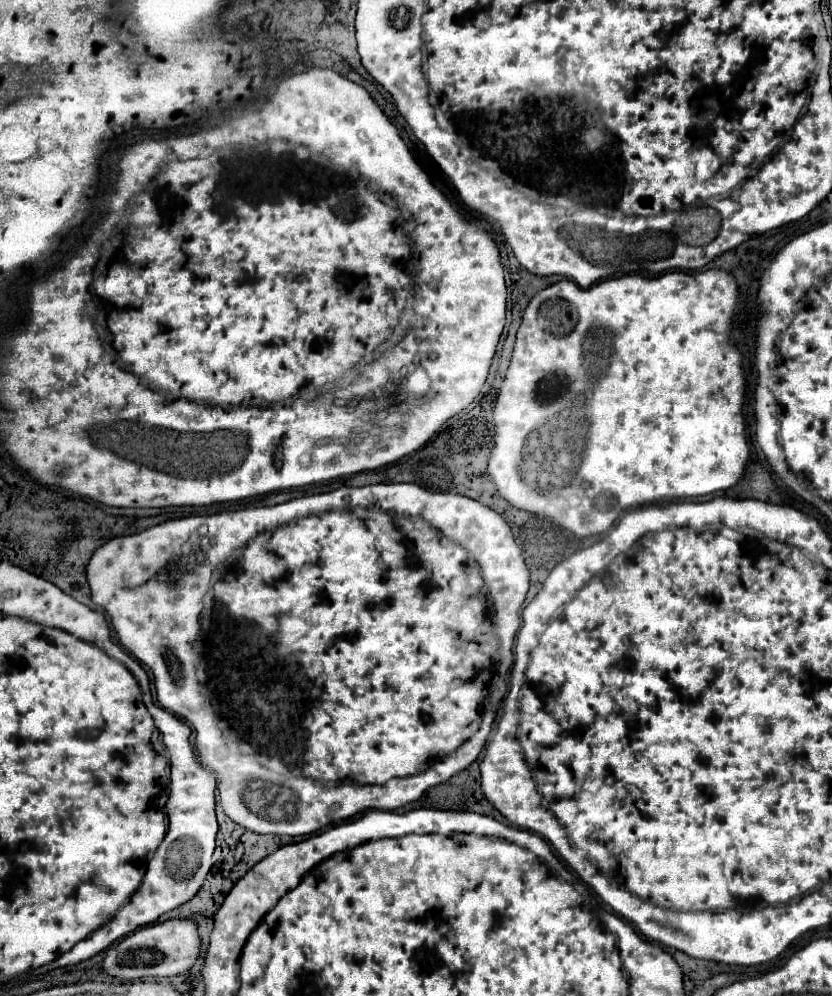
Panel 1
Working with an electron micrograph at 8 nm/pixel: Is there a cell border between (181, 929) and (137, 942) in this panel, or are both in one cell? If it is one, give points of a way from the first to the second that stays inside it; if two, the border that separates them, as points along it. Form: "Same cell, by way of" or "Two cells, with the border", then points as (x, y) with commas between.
Same cell, by way of (170, 925)

